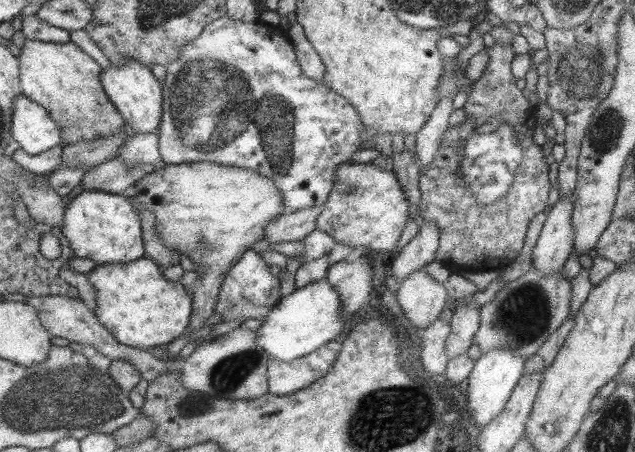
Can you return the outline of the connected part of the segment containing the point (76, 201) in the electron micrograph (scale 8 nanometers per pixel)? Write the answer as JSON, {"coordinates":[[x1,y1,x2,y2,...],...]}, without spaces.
{"coordinates":[[79,190,68,198,64,223,62,233,78,258,92,259,101,266,147,257,141,216,134,211,127,194]]}

